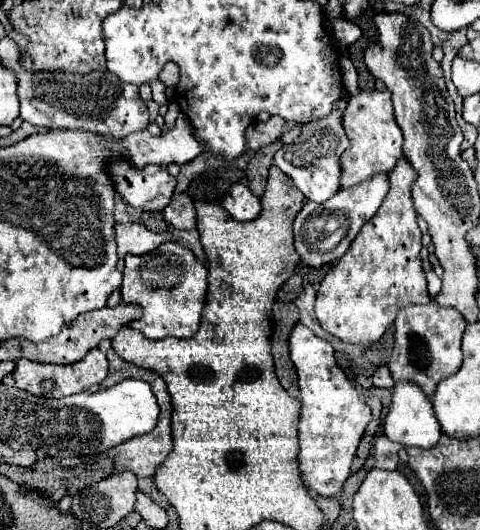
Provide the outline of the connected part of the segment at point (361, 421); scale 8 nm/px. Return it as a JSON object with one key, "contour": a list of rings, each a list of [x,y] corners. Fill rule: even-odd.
{"contour":[[[301,323],[289,337],[291,359],[299,375],[301,417],[299,417],[299,471],[307,487],[321,497],[341,495],[343,483],[351,475],[351,461],[363,431],[371,419],[371,409],[363,405],[351,379],[337,367],[333,347],[329,341],[313,335],[311,329]]]}

